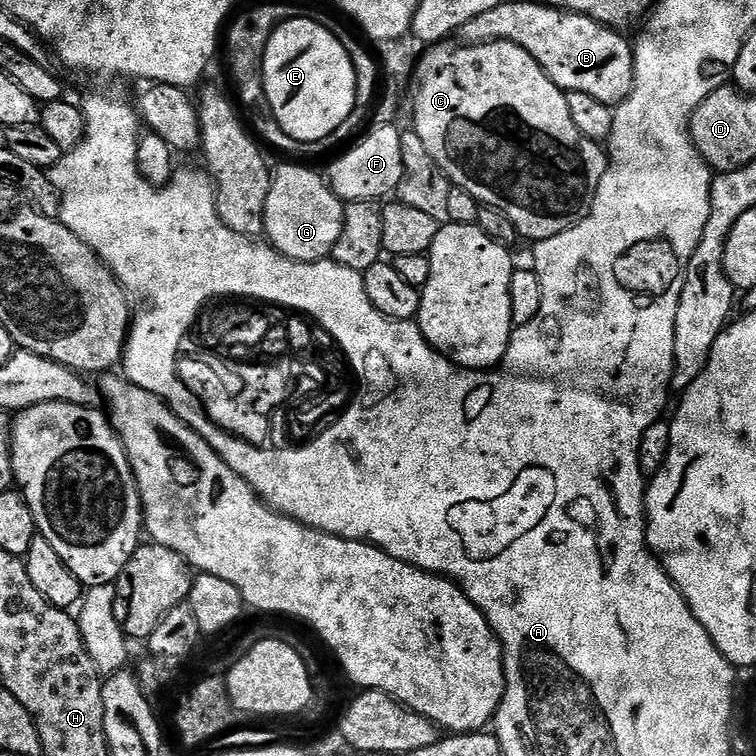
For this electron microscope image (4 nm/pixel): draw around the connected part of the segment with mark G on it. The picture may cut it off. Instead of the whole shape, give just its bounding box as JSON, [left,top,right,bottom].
[264,162,345,264]

